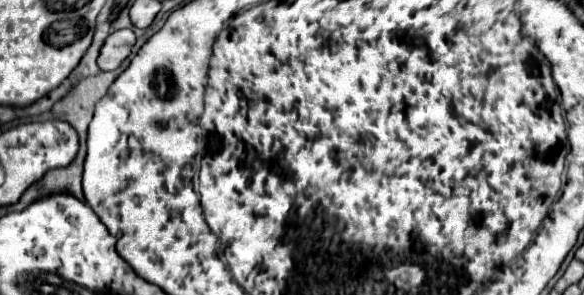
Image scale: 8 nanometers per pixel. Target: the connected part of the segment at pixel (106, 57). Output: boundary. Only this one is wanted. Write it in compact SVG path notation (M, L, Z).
M119 29L111 33L101 47L99 61L97 61L99 69L101 71L117 69L129 57L133 45L135 45L135 33L131 29Z

